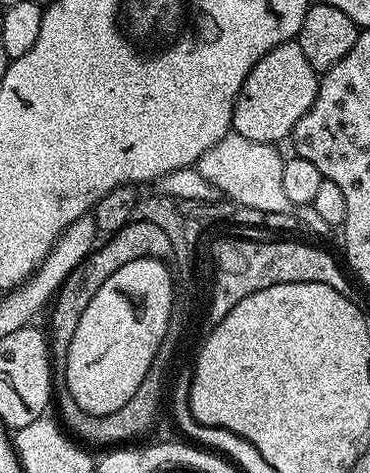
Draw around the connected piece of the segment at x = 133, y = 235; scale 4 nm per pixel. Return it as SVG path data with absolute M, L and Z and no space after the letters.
M131 220L118 233L104 238L92 253L86 255L83 263L79 263L79 267L75 267L75 271L71 271L71 275L67 275L67 279L63 279L51 305L83 305L87 307L87 303L91 303L91 299L95 299L99 287L103 287L103 283L107 283L107 279L111 279L111 275L115 275L115 271L119 271L119 267L123 267L135 259L144 257L165 259L170 254L172 254L171 239L167 237L162 228L152 223Z

